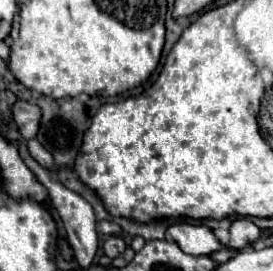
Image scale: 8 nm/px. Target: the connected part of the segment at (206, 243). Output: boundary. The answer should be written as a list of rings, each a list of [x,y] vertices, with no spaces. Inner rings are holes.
[[[175,223],[167,227],[167,233],[173,241],[189,255],[211,255],[213,251],[221,249],[221,243],[205,225],[191,225],[191,223]]]

